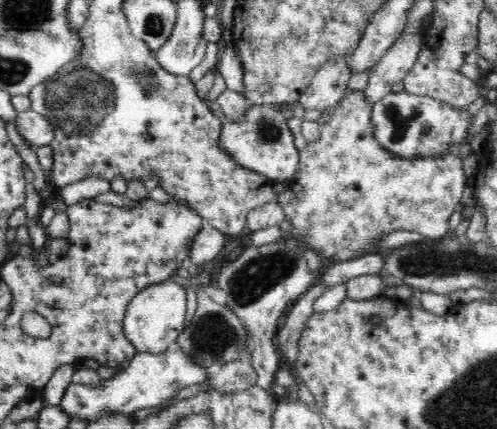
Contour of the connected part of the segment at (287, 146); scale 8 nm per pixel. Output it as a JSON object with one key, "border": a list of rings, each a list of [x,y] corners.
{"border":[[[207,100],[203,102],[213,115],[221,119],[223,130],[219,138],[219,147],[242,168],[259,173],[271,181],[288,182],[295,177],[300,167],[300,154],[293,143],[293,133],[287,125],[287,119],[283,117],[283,112],[275,109],[273,105],[249,103],[243,117],[238,120],[229,120],[228,116],[224,116],[224,112],[221,112],[221,107],[217,102]]]}

